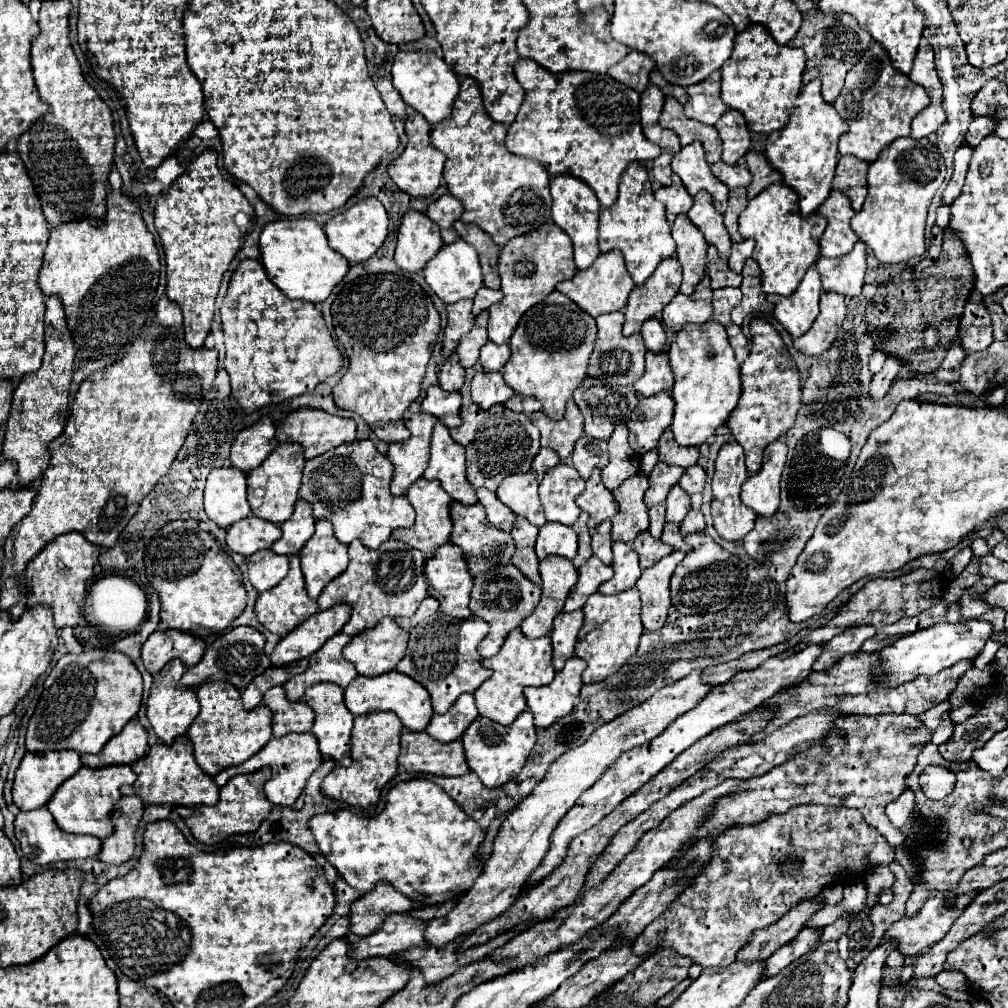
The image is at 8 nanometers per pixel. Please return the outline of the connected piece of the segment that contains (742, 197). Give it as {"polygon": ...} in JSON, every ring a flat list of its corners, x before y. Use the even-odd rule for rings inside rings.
{"polygon":[[733,188,729,190,729,200,727,200,727,212,725,212,725,228,729,232,731,242,741,242,741,234,737,232,737,218,747,206,747,190,745,188]]}

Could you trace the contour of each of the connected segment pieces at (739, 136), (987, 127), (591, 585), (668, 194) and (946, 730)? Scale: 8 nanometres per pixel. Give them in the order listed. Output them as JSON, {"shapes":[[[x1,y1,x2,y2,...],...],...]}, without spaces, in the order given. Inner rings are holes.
{"shapes":[[[727,110,715,124,723,140,723,162,735,164,751,146,751,134,745,124,745,118,737,110]],[[975,116,975,118,971,120,971,124,969,124,969,134,967,134,965,142,975,148,975,146,977,146,987,134,991,134,993,130,995,130,995,122,993,122,993,120,989,120,987,116]],[[591,556,577,572,579,572,579,580,565,600,565,612,583,608,587,598,591,594,595,594,597,588,613,576,613,568,607,564,601,564,601,560,597,556]],[[673,174,673,184,671,186,663,186,655,192,655,198,665,204,669,224,675,220,675,216,689,212,689,208,693,206,693,198,685,190,685,186,683,186,683,182,677,174]],[[945,718,945,720,941,720,941,724,939,724,939,728,935,730,935,734,933,734,933,740,931,740,931,742,933,742,933,744,943,744,943,742,953,734,953,730,951,730,951,728,953,728,953,724,951,724,947,718]]]}

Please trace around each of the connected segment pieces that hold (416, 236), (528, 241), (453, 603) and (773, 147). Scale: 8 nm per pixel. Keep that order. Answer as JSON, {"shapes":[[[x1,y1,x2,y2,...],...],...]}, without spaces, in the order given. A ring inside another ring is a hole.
{"shapes":[[[409,210,397,232,395,262,405,272,421,272,441,246,443,240,437,224,433,224,423,212]],[[553,222,541,226,541,230,533,230,525,236,517,236,499,256,499,276,501,276,501,292,503,298,489,308,489,340,495,344,507,344,519,318,537,302,541,302,555,286,563,280,569,280,575,274,573,262,573,244,571,238]],[[443,544,433,558,425,564,425,576,429,582,429,596,437,598,441,612,453,618,469,618,469,594,473,578,463,560,461,548,455,544]],[[813,78,803,86,799,98,795,100,795,112,791,114,789,124,783,130,777,130,767,136,765,156,769,164,781,172,783,182,797,192,801,216,813,214,829,196,835,164,839,160,837,142,839,136,847,132,847,122,835,112,831,104,827,104,821,96,821,80]]]}

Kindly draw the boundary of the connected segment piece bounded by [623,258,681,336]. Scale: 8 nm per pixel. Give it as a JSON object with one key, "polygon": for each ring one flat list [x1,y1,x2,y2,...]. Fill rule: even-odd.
{"polygon":[[665,258,657,270,645,280,645,284,635,286,629,294,625,306,623,336,631,336,641,330,643,322,655,318,669,300,679,292,681,266,675,258]]}

